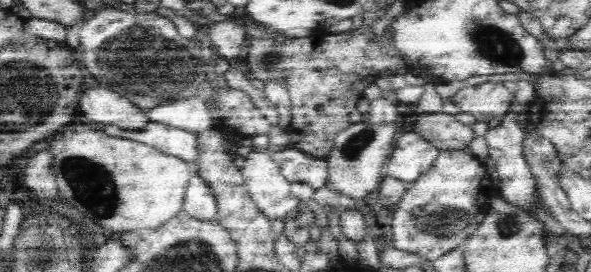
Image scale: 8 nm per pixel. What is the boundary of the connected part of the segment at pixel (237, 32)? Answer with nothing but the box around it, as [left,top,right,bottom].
[206,22,246,60]

